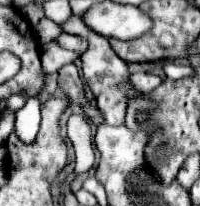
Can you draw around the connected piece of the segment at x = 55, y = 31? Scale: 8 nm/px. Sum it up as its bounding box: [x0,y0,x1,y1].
[35,18,63,44]

